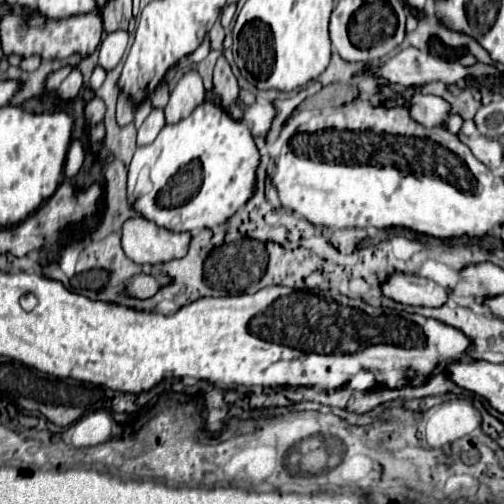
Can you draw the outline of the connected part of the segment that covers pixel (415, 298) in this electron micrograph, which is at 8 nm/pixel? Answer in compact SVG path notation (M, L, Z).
M393 273L381 283L381 293L387 299L393 299L403 305L425 305L425 307L441 307L447 299L447 291L417 275Z

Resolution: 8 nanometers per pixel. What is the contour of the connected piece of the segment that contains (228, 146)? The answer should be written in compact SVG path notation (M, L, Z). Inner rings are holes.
M205 101L187 119L175 125L165 125L151 145L137 147L129 163L127 197L143 217L157 223L159 227L171 231L195 231L213 227L229 219L253 195L257 165L259 151L249 129L243 123L233 121L219 105Z

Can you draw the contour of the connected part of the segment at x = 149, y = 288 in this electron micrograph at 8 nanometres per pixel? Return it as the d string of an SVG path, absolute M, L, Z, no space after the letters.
M139 273L129 281L127 293L133 295L133 297L139 297L139 299L147 299L147 297L153 297L157 293L157 289L163 287L165 283L169 283L169 279L165 279L165 275L153 277L153 275L147 275L147 273Z

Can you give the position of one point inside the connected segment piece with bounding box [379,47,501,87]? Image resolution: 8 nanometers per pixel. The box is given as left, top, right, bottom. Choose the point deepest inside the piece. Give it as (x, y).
(411, 67)

